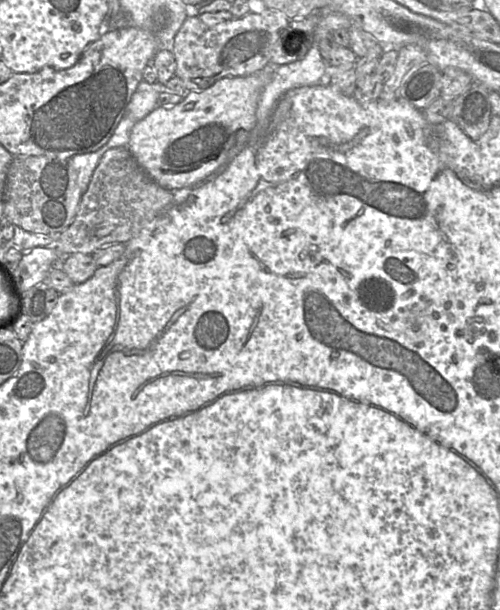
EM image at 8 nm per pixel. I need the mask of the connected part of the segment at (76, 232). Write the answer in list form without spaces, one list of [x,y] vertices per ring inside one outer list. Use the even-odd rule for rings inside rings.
[[[127,146],[109,149],[104,153],[95,168],[72,224],[61,233],[60,238],[50,244],[60,255],[74,253],[92,254],[104,245],[127,243],[136,237],[141,230],[167,205],[173,201],[173,191],[166,189],[154,180],[139,166]]]

